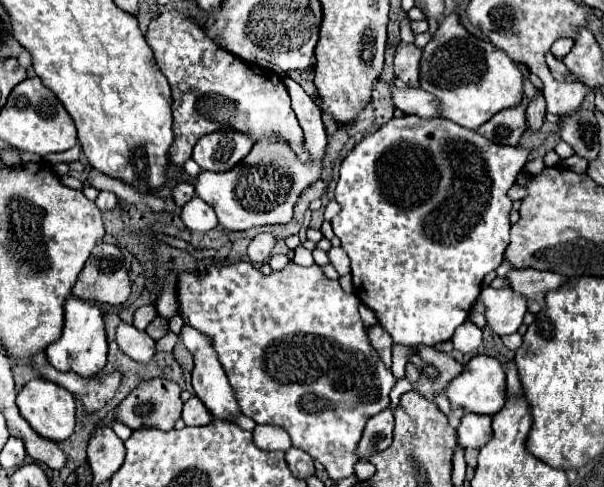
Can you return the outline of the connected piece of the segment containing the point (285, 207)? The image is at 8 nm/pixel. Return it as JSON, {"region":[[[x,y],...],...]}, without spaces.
{"region":[[[285,77],[283,79],[289,97],[291,97],[291,107],[301,123],[303,137],[305,137],[305,147],[311,155],[309,163],[299,163],[297,155],[283,143],[283,139],[259,139],[259,143],[253,145],[253,149],[247,153],[243,163],[239,167],[233,167],[231,171],[225,173],[211,173],[203,171],[197,177],[195,191],[197,195],[207,201],[217,217],[219,225],[225,227],[227,231],[245,231],[257,225],[275,225],[275,223],[289,223],[293,219],[293,207],[301,193],[311,187],[315,181],[321,177],[323,169],[323,155],[325,155],[325,145],[327,145],[327,135],[325,127],[321,125],[321,109],[319,105],[303,91],[299,83],[293,79]]]}

